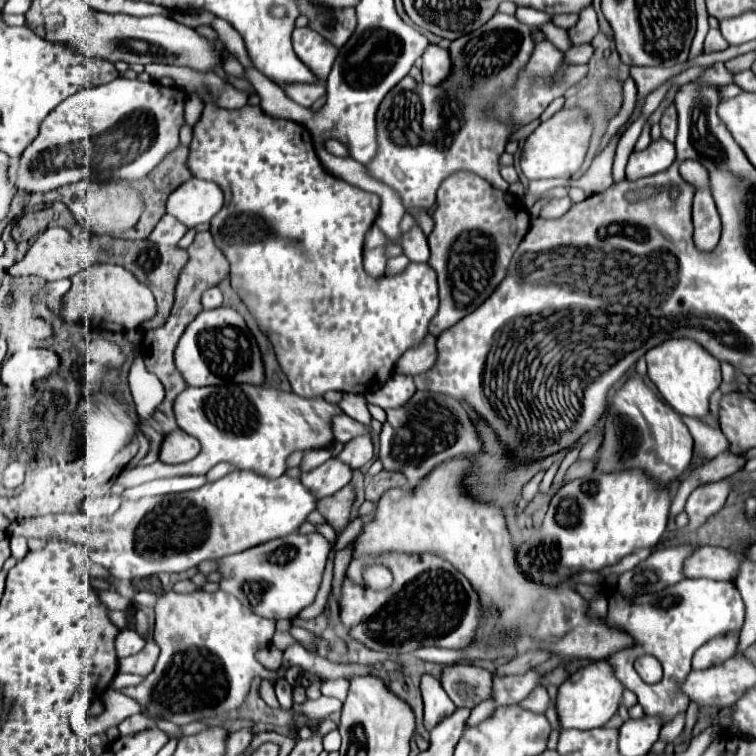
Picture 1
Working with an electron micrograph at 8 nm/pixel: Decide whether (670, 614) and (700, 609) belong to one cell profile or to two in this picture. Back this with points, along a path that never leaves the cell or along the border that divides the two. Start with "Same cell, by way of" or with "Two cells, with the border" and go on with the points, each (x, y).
Same cell, by way of (678, 616), (692, 626)

